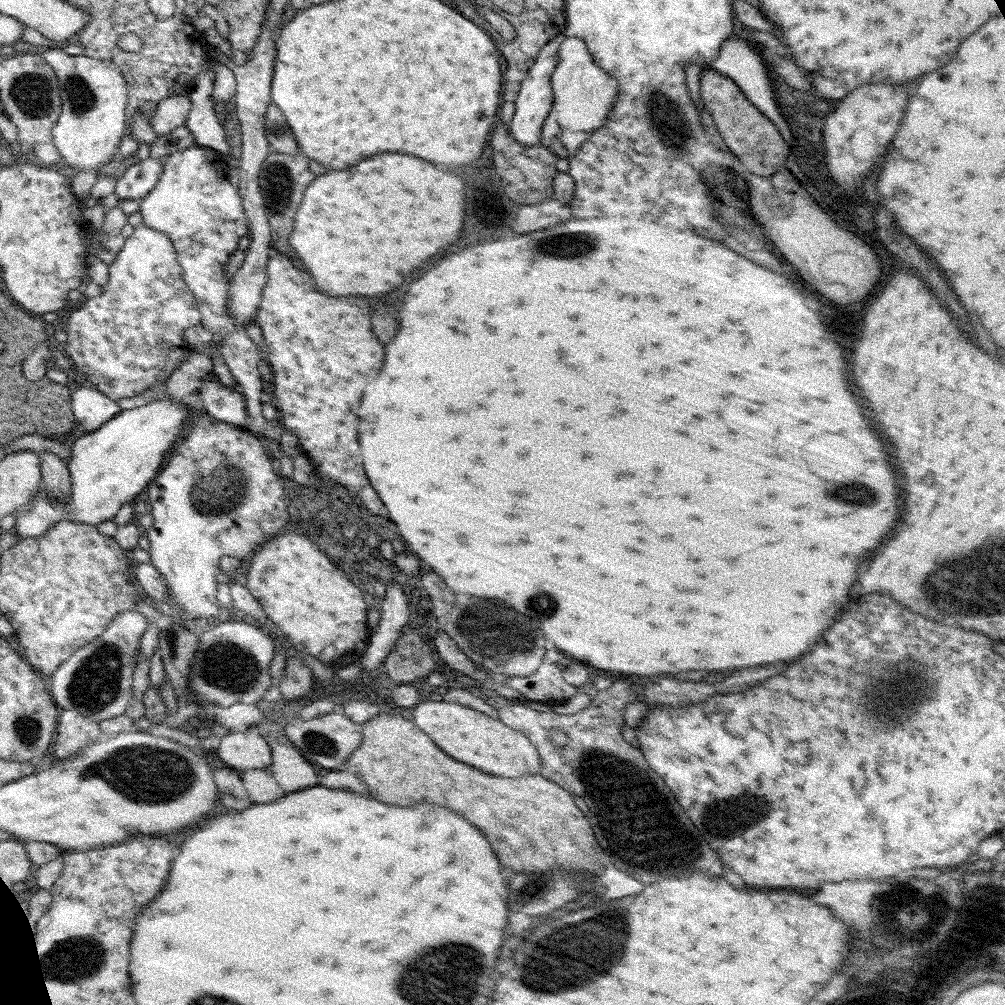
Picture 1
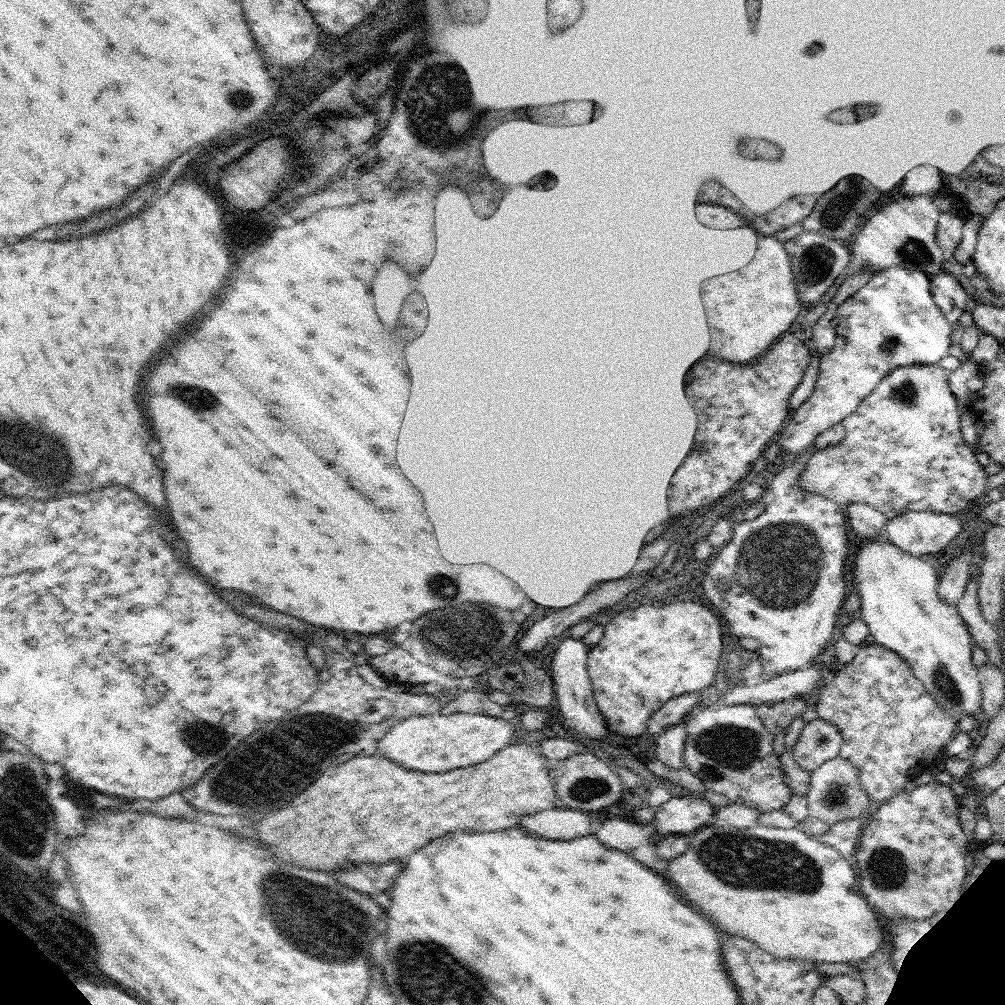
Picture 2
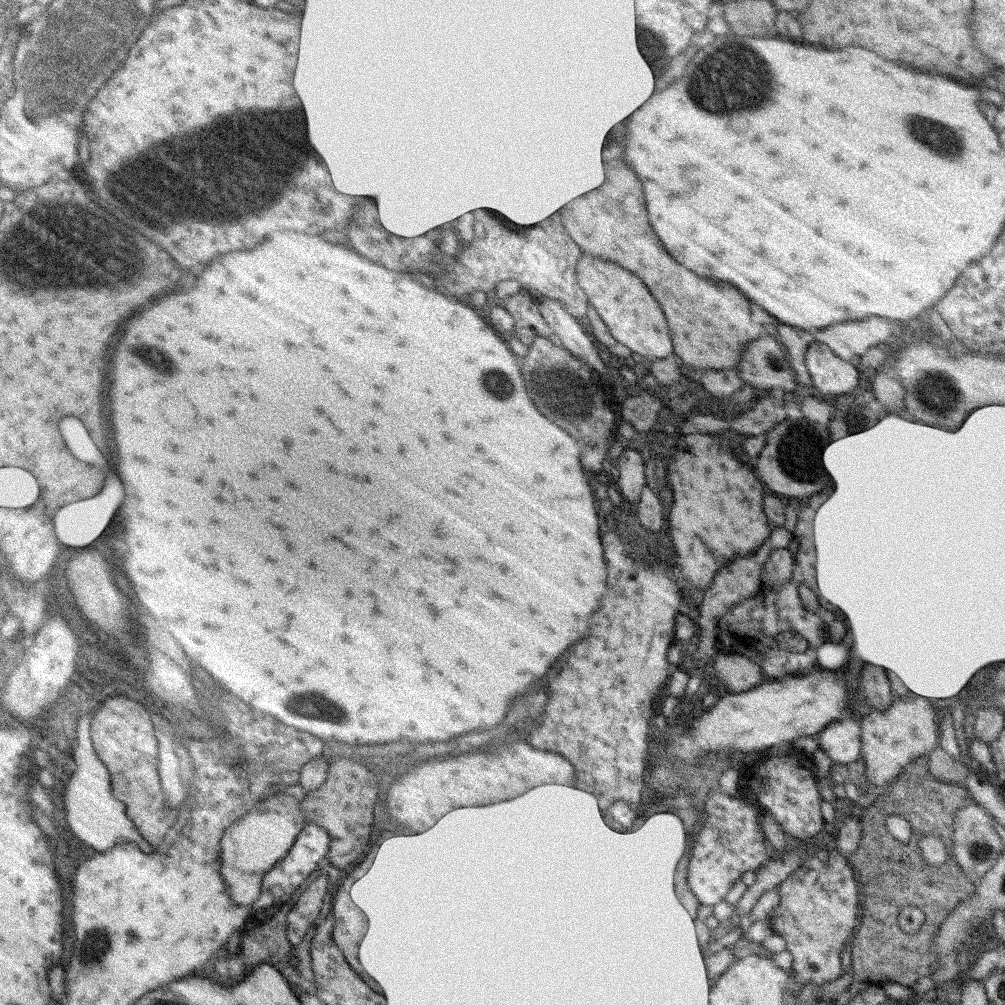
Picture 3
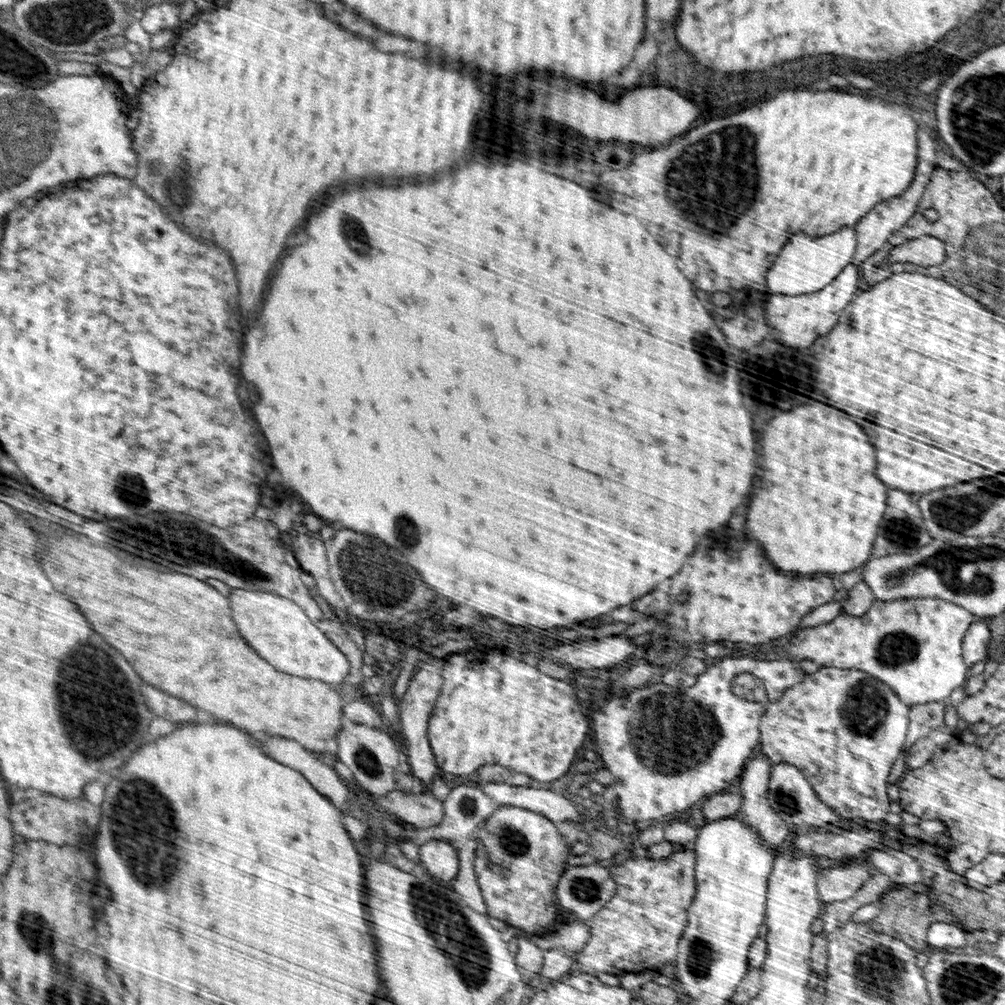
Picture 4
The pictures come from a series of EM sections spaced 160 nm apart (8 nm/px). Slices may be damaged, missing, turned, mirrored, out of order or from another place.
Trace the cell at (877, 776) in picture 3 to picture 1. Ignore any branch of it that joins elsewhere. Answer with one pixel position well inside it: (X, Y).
(17, 477)

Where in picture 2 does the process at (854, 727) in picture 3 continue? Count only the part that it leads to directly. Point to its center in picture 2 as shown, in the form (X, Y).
(922, 532)

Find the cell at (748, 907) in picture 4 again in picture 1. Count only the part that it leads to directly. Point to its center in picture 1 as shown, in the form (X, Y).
(110, 465)

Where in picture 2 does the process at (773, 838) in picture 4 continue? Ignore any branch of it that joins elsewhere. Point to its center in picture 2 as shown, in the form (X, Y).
(866, 520)

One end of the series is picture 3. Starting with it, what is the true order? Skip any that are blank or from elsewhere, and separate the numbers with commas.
3, 1, 2, 4

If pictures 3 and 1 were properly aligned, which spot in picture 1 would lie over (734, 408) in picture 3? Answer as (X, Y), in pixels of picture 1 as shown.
(327, 682)

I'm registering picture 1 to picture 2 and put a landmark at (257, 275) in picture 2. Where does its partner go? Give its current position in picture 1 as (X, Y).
(805, 361)

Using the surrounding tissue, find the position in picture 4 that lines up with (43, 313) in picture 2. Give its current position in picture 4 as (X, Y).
(290, 53)

